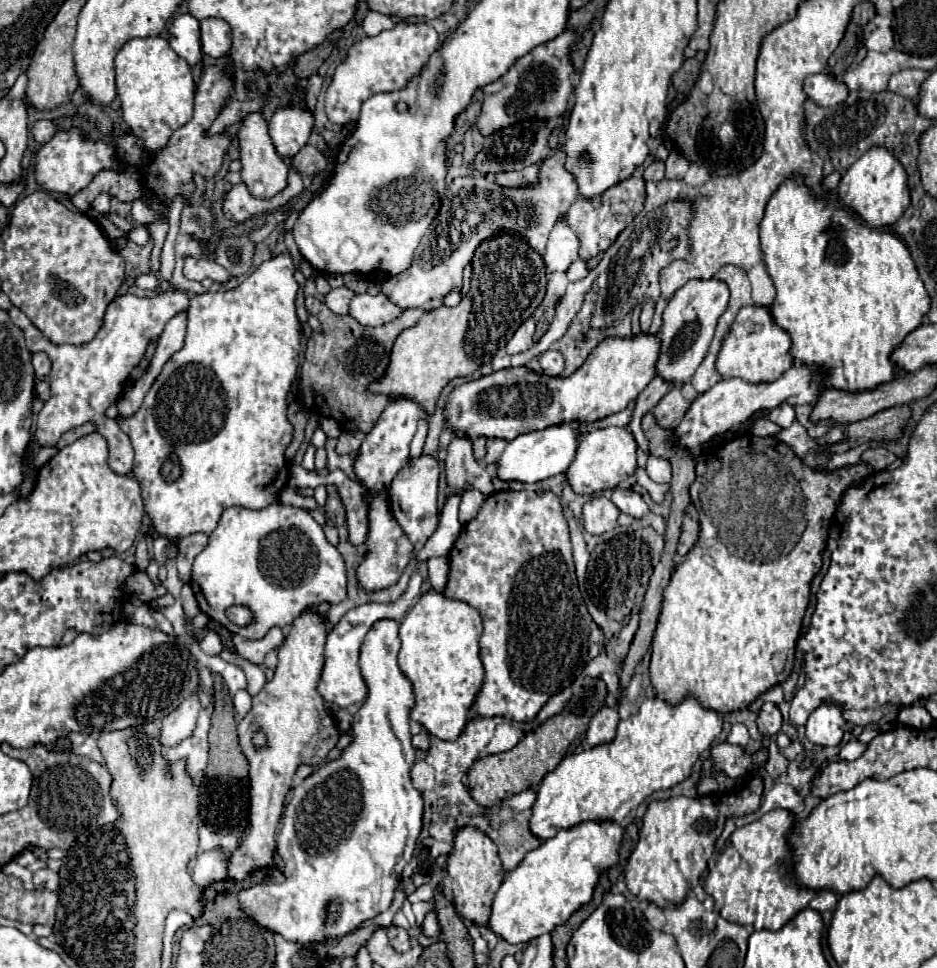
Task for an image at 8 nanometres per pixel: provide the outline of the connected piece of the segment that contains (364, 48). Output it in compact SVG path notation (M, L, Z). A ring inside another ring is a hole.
M397 22L391 30L383 30L377 36L365 36L355 42L343 62L335 68L331 84L327 86L325 112L333 124L345 126L357 122L361 104L379 92L403 90L411 78L419 76L423 66L429 62L429 56L439 48L439 34L427 22Z

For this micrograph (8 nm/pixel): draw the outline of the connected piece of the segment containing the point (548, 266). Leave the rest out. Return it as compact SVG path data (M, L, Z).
M563 218L555 224L555 228L549 234L547 250L543 254L545 270L547 274L565 272L577 258L579 258L579 238L573 234L573 230Z

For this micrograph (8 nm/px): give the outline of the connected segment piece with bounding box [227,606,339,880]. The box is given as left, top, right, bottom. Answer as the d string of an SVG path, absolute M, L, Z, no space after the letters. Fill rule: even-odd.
M315 606L303 610L291 626L289 636L279 648L279 664L271 682L253 696L251 712L239 722L239 744L245 758L249 760L251 788L261 788L261 796L251 792L251 812L249 830L241 846L233 852L233 864L229 864L229 876L233 880L243 880L253 870L273 864L275 834L279 828L283 802L291 790L291 780L299 764L317 766L327 760L327 752L335 748L339 740L339 730L333 724L333 716L327 712L323 698L317 692L317 684L323 670L323 646L327 638L327 622L317 614ZM253 734L265 734L265 746L253 746Z

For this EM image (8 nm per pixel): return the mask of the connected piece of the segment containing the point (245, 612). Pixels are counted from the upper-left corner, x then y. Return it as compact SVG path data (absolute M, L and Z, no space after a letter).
M241 606L227 608L227 618L233 620L235 624L249 624L249 608L241 608Z

